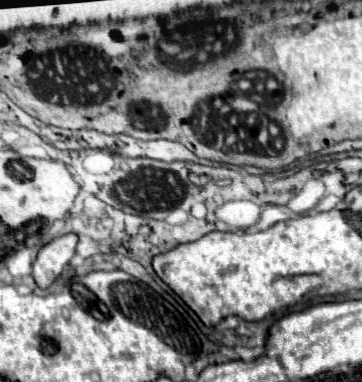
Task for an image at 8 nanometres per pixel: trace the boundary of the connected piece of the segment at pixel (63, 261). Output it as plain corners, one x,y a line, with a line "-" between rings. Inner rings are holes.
65,234
61,238
51,240
39,250
37,260
33,262
33,278
39,288
49,288
53,280
65,270
65,266
75,254
75,246
77,246
77,236

